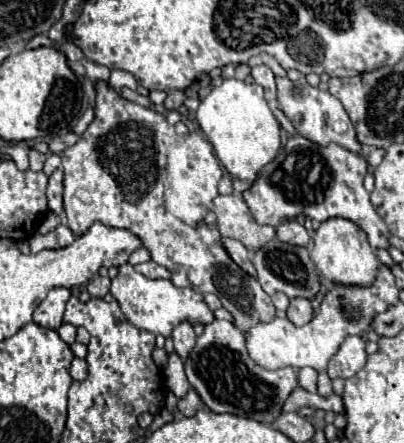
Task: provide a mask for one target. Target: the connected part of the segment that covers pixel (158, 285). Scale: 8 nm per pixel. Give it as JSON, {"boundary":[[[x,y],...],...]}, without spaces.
{"boundary":[[[123,264],[119,268],[117,278],[113,278],[113,282],[111,282],[111,294],[121,304],[125,318],[133,326],[147,330],[147,332],[153,332],[153,334],[161,334],[165,338],[169,338],[173,328],[181,322],[189,322],[193,326],[195,324],[205,326],[215,320],[213,310],[203,300],[203,294],[199,294],[193,288],[177,288],[169,280],[145,278],[139,272],[135,272],[135,268],[131,264]]]}

